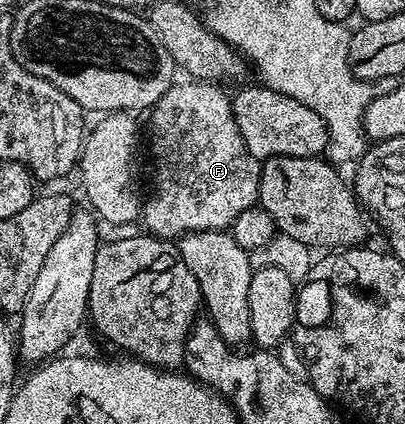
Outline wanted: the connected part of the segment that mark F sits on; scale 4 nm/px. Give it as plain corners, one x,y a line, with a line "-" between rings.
187,81
191,83
176,82
167,90
155,106
150,108
151,115
151,155
155,158
155,176
151,179
151,192
148,193
147,199
141,203
141,223
144,223
146,230
158,239
178,240
184,235
189,235
193,231
227,231
231,222
245,209
256,206
259,201
259,182
261,181
262,162
255,159
247,152
245,141
242,140
241,133
238,132
237,121
234,120
233,109
231,108
232,100
229,95
222,91
222,86
216,85
211,81

